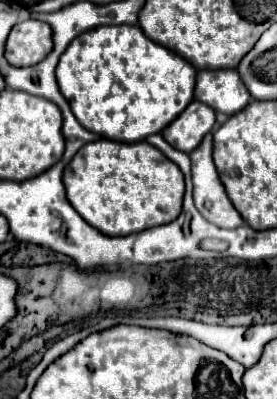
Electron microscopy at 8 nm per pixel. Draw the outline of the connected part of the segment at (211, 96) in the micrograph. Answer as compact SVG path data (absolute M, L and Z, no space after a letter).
M235 69L197 71L193 95L197 101L225 115L235 115L251 101L251 95Z

